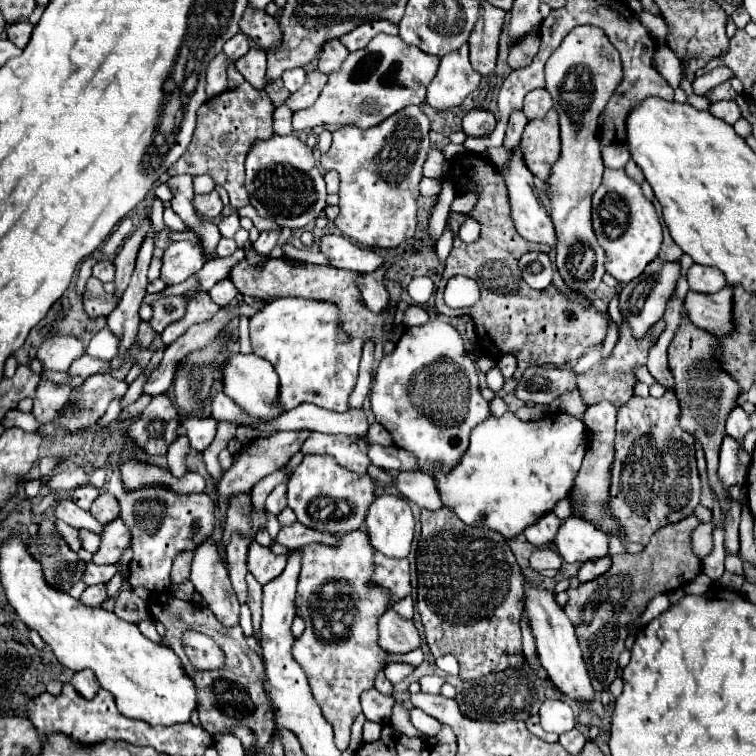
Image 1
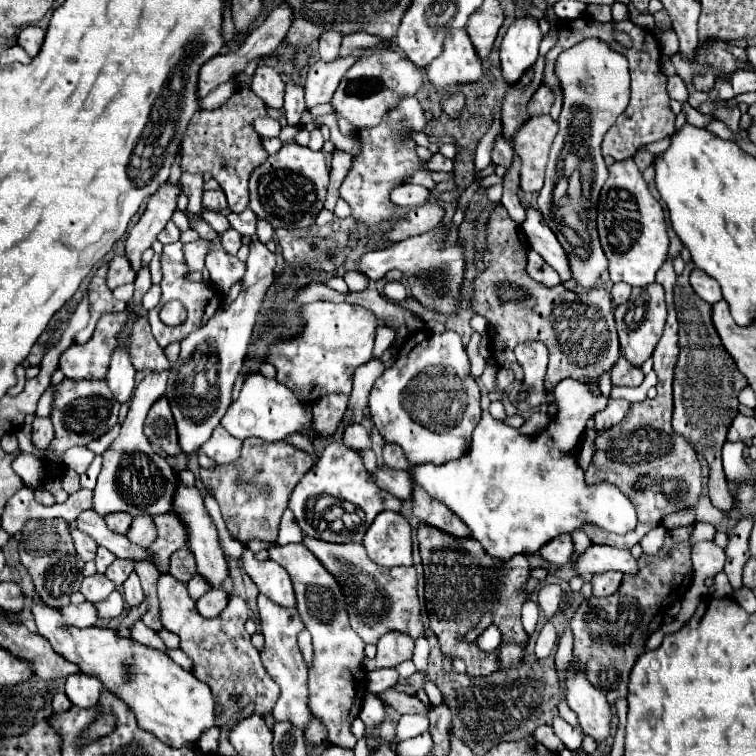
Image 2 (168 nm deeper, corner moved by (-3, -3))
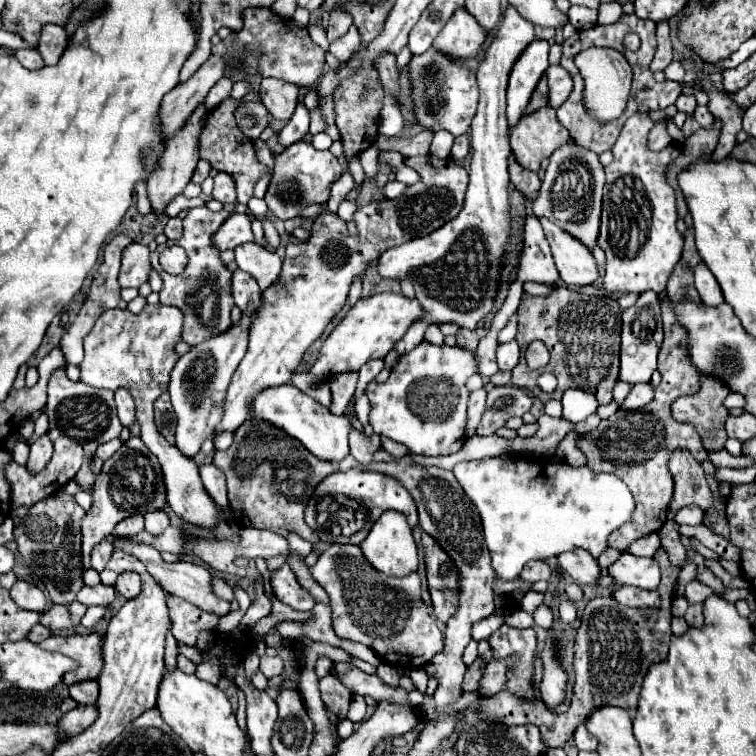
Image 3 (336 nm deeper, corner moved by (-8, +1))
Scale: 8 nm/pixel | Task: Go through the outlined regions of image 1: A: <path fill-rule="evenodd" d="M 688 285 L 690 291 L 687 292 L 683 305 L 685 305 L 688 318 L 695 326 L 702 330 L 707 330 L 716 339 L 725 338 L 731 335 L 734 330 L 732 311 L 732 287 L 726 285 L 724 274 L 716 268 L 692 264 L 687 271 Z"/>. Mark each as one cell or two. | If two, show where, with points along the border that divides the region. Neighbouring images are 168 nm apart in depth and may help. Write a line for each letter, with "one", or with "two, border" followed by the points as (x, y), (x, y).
A: two, border (725, 285), (713, 293), (690, 291)

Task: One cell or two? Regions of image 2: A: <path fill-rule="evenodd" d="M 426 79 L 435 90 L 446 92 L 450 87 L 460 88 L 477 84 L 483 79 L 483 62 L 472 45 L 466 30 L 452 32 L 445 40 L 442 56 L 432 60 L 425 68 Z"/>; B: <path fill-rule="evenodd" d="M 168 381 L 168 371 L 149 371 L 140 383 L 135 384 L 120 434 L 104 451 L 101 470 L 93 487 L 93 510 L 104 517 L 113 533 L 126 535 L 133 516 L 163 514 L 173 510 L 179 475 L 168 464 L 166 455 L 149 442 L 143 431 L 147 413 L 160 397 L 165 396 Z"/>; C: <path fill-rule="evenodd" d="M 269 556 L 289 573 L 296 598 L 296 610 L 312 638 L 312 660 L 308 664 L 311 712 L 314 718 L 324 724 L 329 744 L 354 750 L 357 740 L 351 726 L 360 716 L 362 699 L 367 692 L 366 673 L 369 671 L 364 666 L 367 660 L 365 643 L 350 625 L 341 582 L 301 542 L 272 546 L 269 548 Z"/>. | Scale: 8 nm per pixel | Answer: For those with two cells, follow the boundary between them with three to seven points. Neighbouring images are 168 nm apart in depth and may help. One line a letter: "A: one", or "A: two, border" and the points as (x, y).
A: one
B: two, border (103, 516), (114, 511), (125, 511), (132, 516)
C: one

